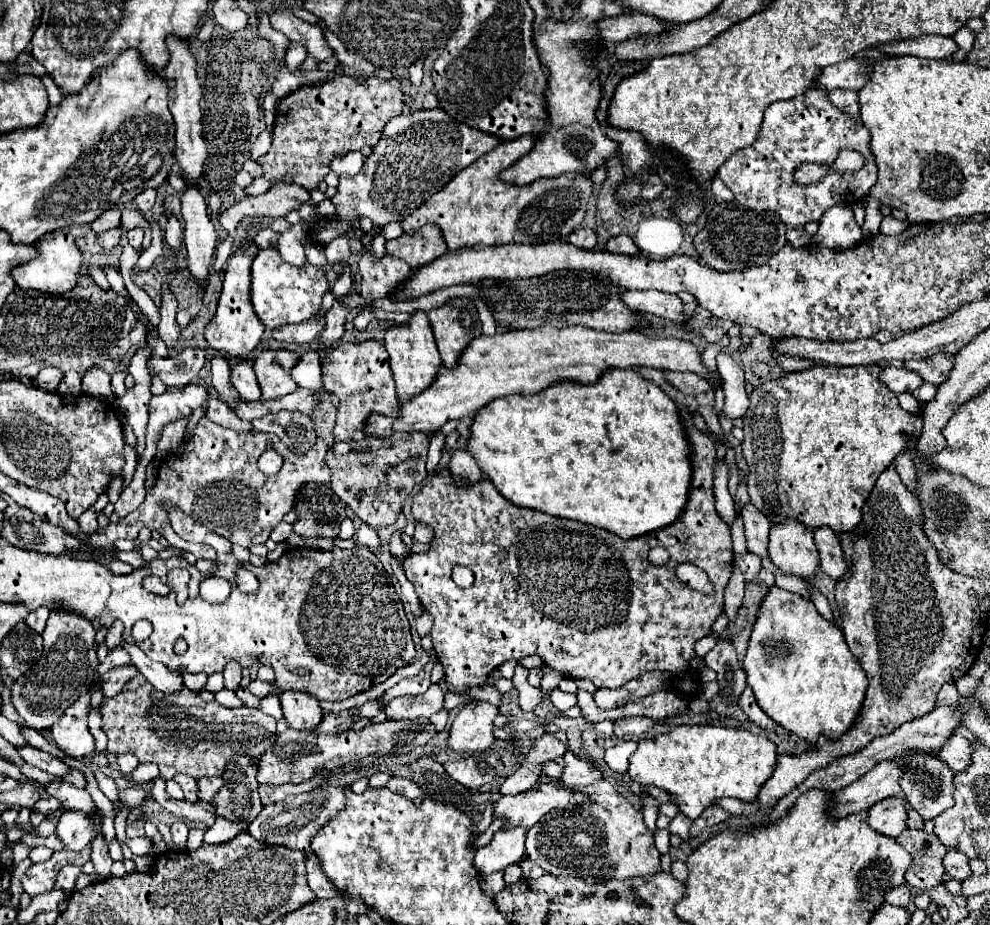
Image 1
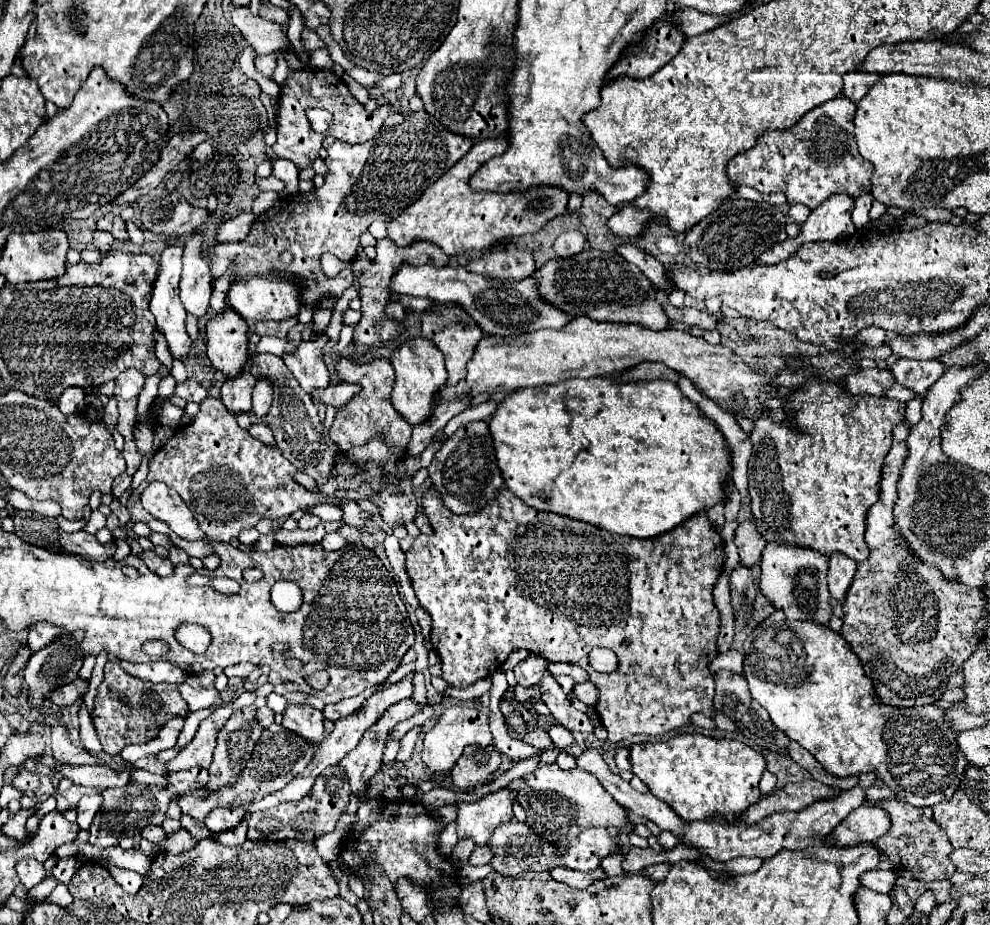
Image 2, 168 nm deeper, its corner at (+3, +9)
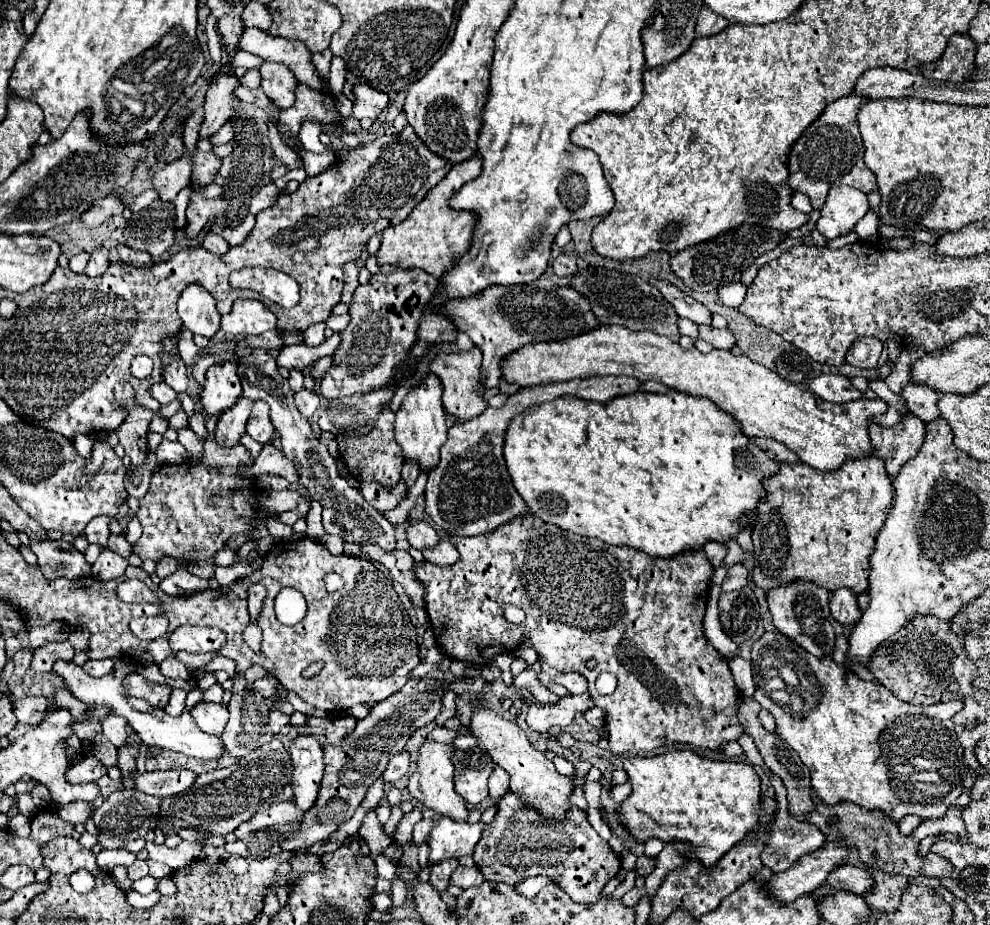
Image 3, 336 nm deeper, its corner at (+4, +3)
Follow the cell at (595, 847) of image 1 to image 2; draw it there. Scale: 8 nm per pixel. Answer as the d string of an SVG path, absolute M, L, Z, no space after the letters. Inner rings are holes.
M538 764L532 774L526 774L524 788L518 788L520 806L526 808L526 824L534 828L542 838L552 840L556 846L564 846L574 838L580 828L586 826L604 826L604 828L622 828L626 826L624 808L604 790L604 786L586 770L572 768L562 770L556 764ZM558 820L558 826L556 826Z

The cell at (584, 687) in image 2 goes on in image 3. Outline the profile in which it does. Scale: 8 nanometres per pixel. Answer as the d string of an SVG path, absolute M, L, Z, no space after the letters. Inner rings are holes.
M585 692L585 694L569 694L569 696L563 696L559 698L559 702L555 704L539 704L531 694L529 696L523 696L525 702L527 702L527 724L545 734L549 732L549 728L553 726L569 726L575 718L575 714L583 714L587 712L589 708L593 708L593 700L591 696Z

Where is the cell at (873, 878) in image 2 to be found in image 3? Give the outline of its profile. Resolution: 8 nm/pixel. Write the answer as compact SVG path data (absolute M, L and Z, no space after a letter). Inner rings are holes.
M839 866L835 872L829 874L827 884L837 890L847 890L857 896L867 896L873 890L873 878L871 872L857 866Z

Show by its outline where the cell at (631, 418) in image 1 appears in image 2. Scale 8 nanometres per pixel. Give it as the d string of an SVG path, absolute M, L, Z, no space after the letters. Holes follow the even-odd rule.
M588 378L588 380L564 380L556 386L540 386L540 388L520 388L508 394L496 408L494 416L490 418L490 432L494 438L498 466L506 478L508 490L518 494L528 506L544 512L554 512L562 516L570 516L574 520L582 520L594 524L602 530L614 534L626 534L632 538L654 538L666 534L686 522L690 516L710 510L716 504L726 504L724 484L730 480L732 464L730 464L730 450L726 444L724 434L720 428L704 414L700 408L690 402L674 382L654 380L654 382L634 382L634 384L614 384L610 378Z

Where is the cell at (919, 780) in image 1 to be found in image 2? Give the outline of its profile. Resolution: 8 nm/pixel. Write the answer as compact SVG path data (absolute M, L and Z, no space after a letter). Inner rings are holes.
M776 610L744 642L744 676L750 684L750 694L768 710L776 728L806 748L836 778L874 772L878 780L890 786L894 796L916 808L950 800L964 778L968 762L958 748L950 720L946 720L946 710L936 704L916 708L882 704L858 656L840 634L828 626L814 626L814 622L790 622L790 626L782 622L786 622L786 616Z

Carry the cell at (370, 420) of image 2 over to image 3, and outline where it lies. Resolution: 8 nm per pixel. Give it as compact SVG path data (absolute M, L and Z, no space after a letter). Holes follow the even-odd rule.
M383 404L381 414L377 416L377 422L373 424L373 429L369 434L350 436L348 434L337 434L336 441L339 444L339 456L343 458L343 462L347 464L349 472L365 482L365 480L377 480L383 486L395 486L401 478L401 466L405 462L401 446L395 444L395 436L393 436L393 420L395 414L391 410L391 404Z

